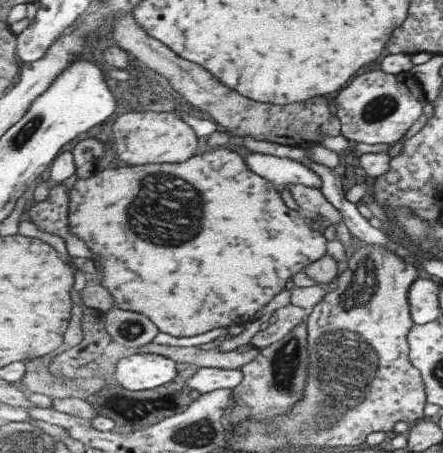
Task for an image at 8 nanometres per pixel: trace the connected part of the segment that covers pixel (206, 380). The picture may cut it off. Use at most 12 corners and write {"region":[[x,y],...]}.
{"region":[[199,368],[187,380],[202,394],[238,387],[242,370]]}

